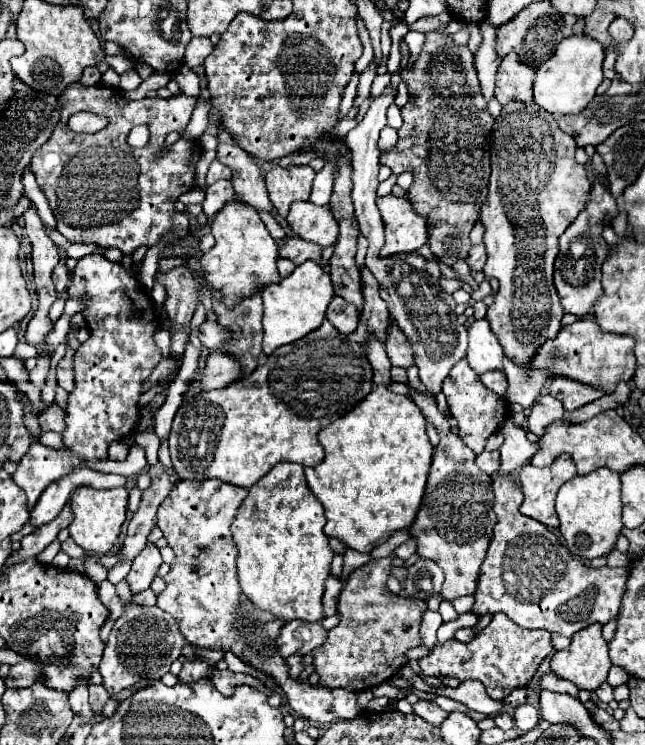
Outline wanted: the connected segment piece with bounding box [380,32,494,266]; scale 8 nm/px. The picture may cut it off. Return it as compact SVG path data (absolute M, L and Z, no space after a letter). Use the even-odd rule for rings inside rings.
M428 32L420 56L412 66L402 68L402 82L408 86L408 104L400 110L404 124L398 130L398 142L394 148L380 156L380 164L386 164L394 174L410 172L414 182L410 186L408 200L428 226L428 246L434 256L452 266L458 258L466 258L470 246L470 230L480 216L480 204L488 196L488 176L490 176L490 130L494 116L486 108L486 98L480 92L480 84L474 68L474 54L468 46L454 42L452 34Z

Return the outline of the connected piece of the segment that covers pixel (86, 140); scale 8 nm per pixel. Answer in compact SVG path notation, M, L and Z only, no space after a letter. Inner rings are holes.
M82 82L70 84L70 88L58 96L62 106L60 122L32 156L32 172L56 216L56 230L64 238L82 244L94 242L102 248L118 248L124 254L132 254L142 244L152 246L168 230L174 232L174 240L188 234L188 214L178 212L174 204L180 194L194 188L194 170L202 150L198 142L180 136L180 140L170 146L168 154L160 160L154 158L170 132L184 132L196 98L184 94L170 98L156 96L128 100L124 106L120 104L122 98L120 88L104 84L84 86ZM76 112L106 116L108 126L94 134L74 134L66 122ZM138 124L148 124L150 142L146 148L132 150L126 144L126 136Z

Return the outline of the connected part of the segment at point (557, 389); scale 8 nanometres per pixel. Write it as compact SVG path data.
M556 376L550 384L550 394L560 400L564 404L564 410L576 410L584 404L590 404L598 398L604 396L602 390L596 390L596 388L590 388L590 386L584 386L584 384L578 384L570 378L564 378L564 376Z

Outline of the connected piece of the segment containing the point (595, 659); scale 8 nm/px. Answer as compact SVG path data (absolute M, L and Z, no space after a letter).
M592 624L572 636L566 650L554 652L550 668L574 682L578 688L596 690L606 682L612 662L608 658L608 642L602 638L602 624Z

